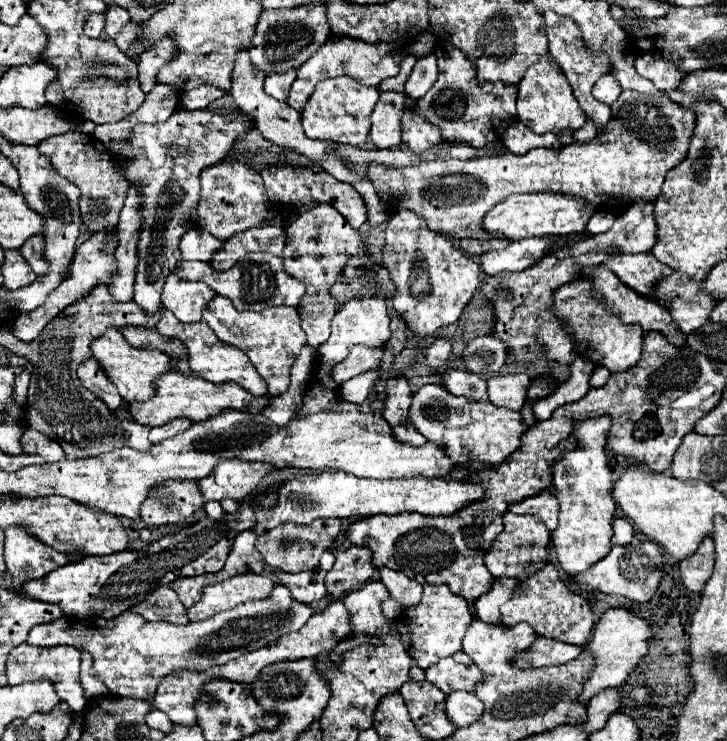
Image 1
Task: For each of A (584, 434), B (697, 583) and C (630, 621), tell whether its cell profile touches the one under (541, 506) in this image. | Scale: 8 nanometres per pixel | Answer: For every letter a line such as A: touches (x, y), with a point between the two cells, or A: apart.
A: touches (559, 509)
B: apart
C: apart

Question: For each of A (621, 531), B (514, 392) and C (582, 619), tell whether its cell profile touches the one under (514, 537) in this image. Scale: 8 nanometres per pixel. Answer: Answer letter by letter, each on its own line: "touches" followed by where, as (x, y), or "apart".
A: apart
B: apart
C: touches (534, 572)

